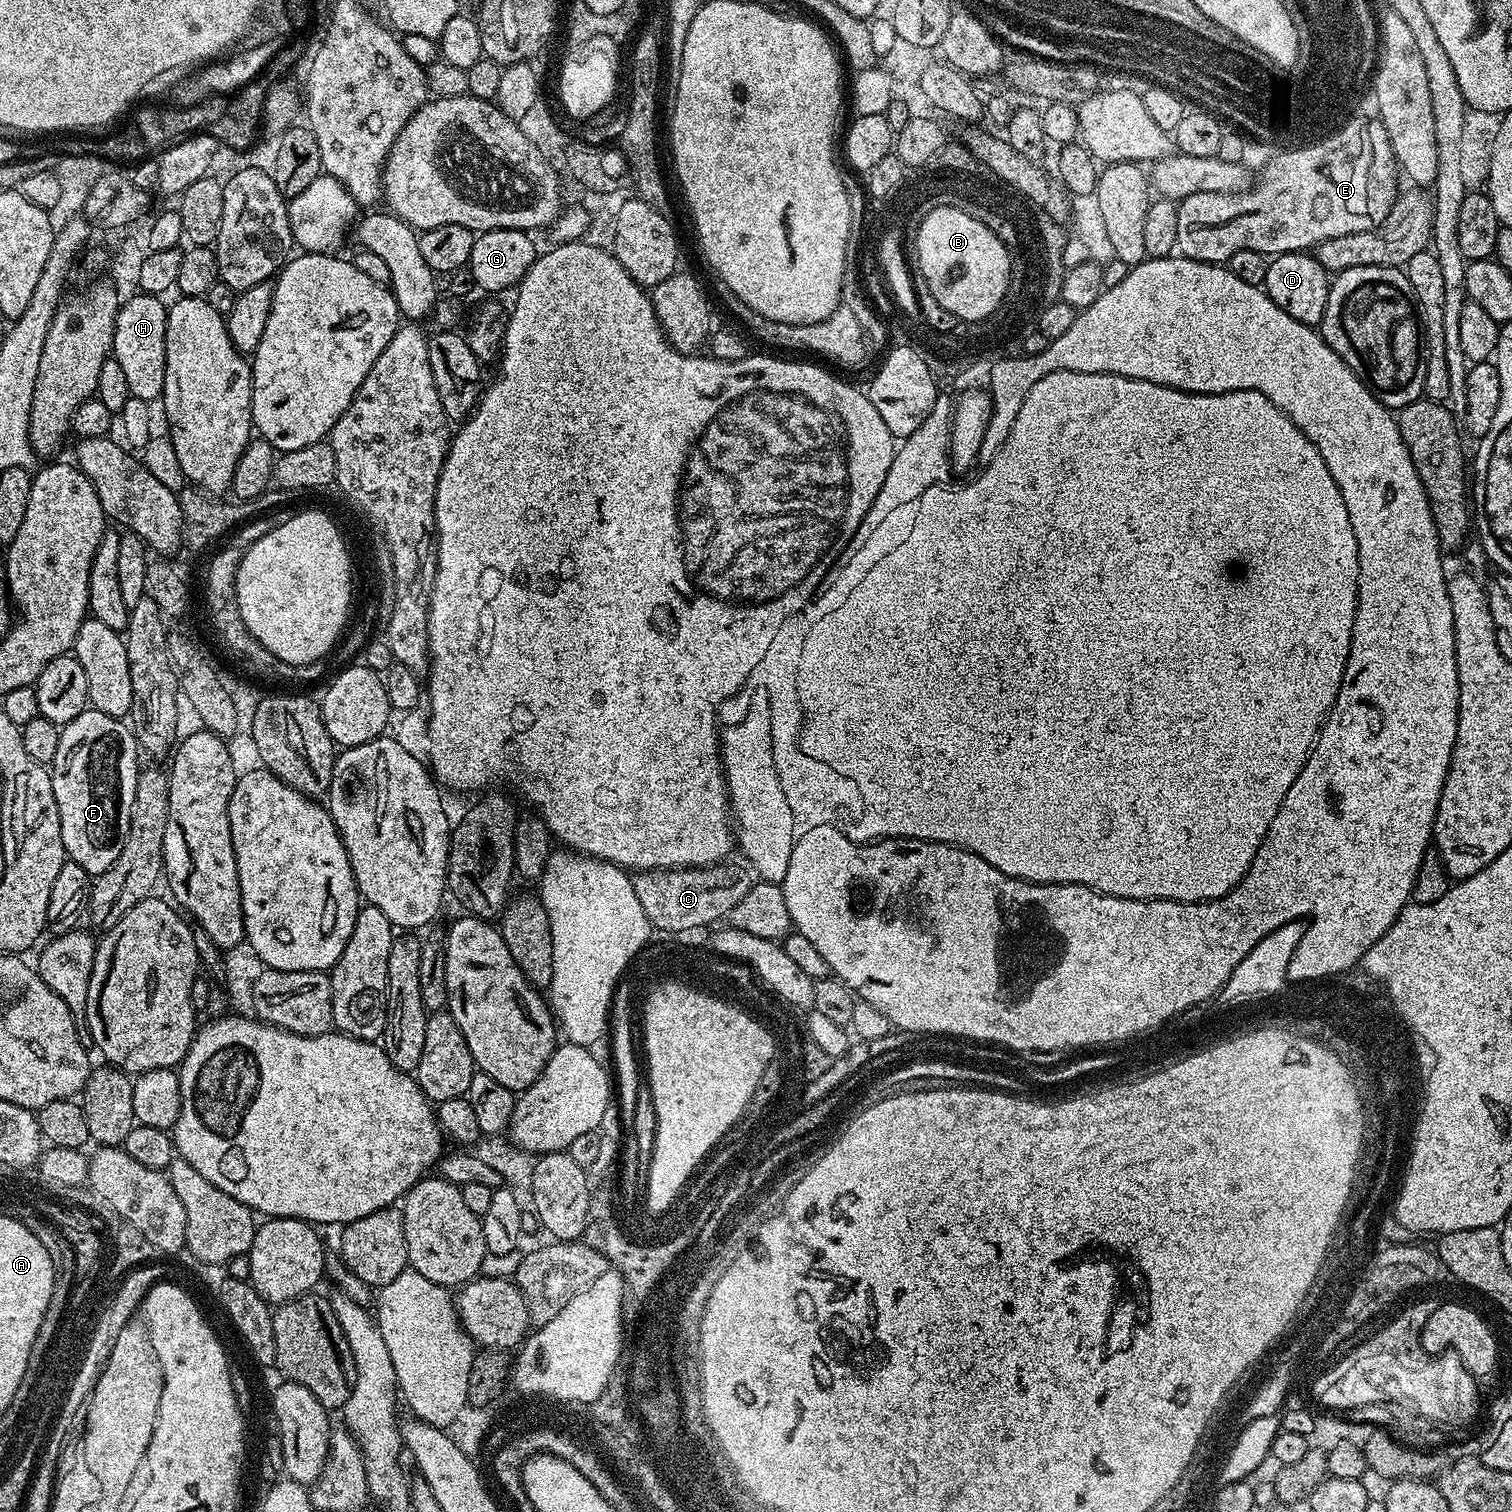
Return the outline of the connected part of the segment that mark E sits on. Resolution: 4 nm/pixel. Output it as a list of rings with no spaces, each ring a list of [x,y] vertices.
[[[1349,119],[1346,125],[1319,142],[1308,142],[1305,148],[1280,152],[1264,168],[1264,177],[1243,192],[1207,192],[1190,194],[1177,203],[1177,242],[1175,251],[1186,260],[1223,265],[1238,250],[1258,250],[1269,258],[1284,252],[1315,249],[1330,238],[1374,230],[1394,206],[1398,195],[1398,165],[1390,138],[1379,119]]]

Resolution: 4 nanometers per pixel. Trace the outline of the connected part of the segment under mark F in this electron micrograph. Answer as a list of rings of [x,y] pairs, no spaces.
[[[95,710],[78,714],[60,729],[58,754],[50,765],[54,802],[58,802],[65,857],[90,874],[104,872],[122,854],[130,830],[130,806],[138,771],[138,745],[123,719]]]

